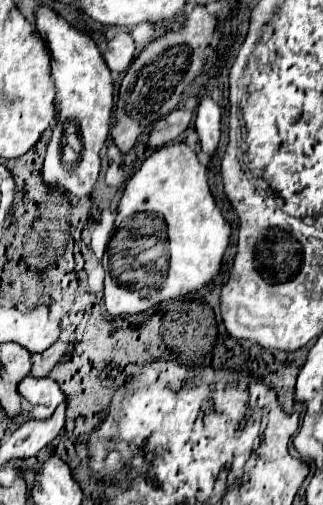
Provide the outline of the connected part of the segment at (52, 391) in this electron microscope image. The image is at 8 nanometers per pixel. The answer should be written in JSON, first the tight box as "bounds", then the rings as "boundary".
{"bounds":[19,376,69,420],"boundary":[[[27,376],[19,384],[19,392],[25,400],[33,404],[33,418],[47,420],[53,416],[55,408],[63,402],[69,402],[69,396],[61,390],[61,386],[53,378],[31,378]]]}

